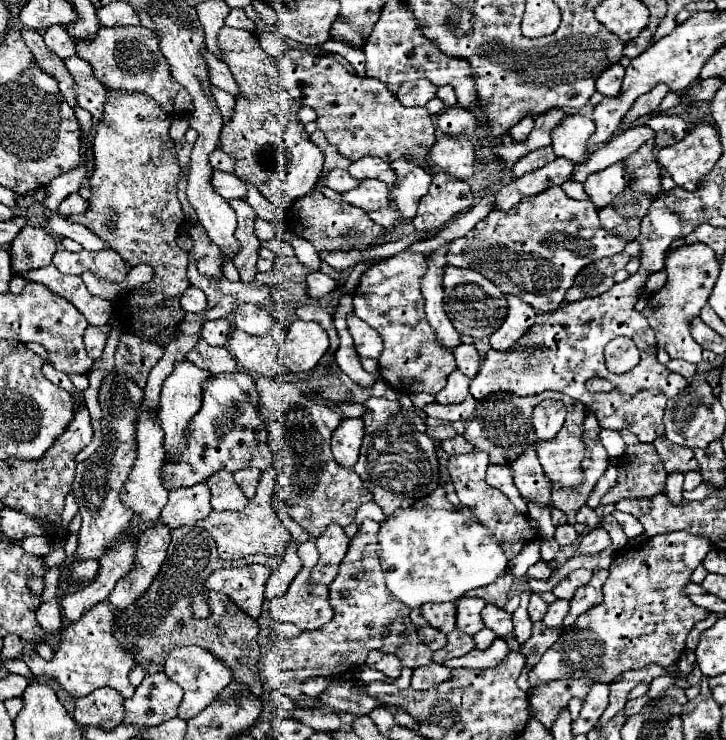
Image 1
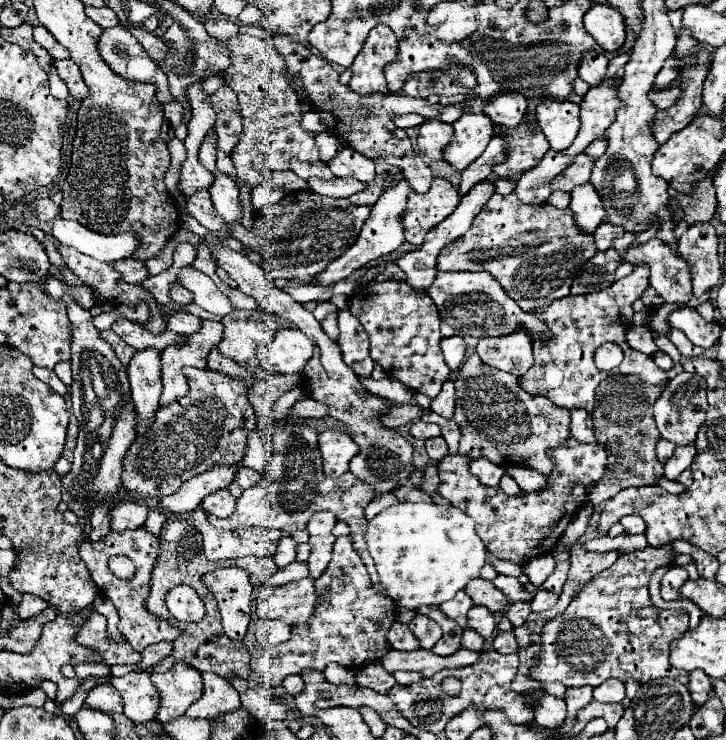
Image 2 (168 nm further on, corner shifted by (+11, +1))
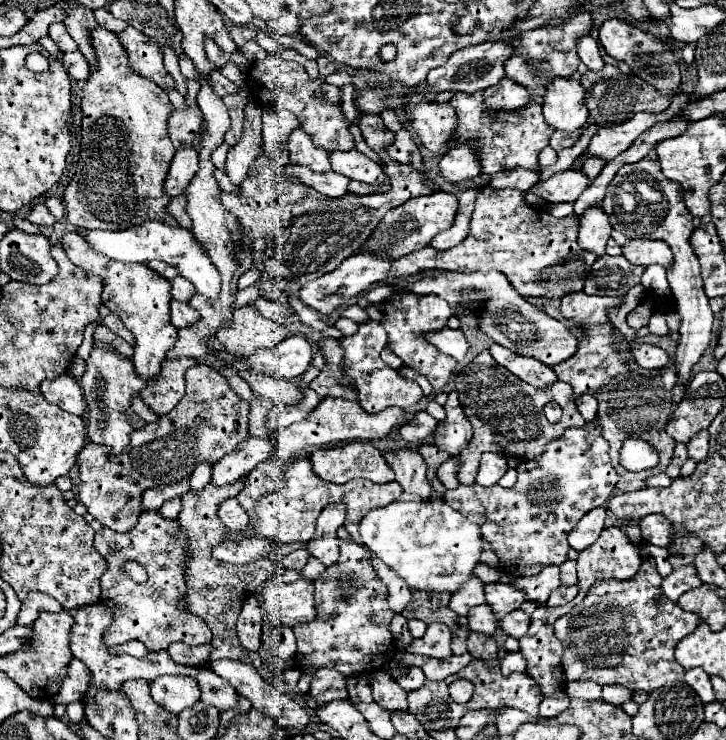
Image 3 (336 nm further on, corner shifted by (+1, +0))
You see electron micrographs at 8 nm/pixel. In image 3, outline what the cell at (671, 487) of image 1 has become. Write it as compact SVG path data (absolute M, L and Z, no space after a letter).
M708 431L696 433L690 441L688 441L688 457L694 459L696 463L702 461L708 455Z

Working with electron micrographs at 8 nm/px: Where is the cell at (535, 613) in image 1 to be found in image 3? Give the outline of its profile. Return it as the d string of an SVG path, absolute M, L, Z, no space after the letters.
M524 611L508 613L506 617L502 617L502 619L498 621L498 627L500 627L506 635L510 635L510 637L514 637L514 639L520 639L520 637L528 631L528 625L530 625L530 619L528 619L528 615L526 615Z

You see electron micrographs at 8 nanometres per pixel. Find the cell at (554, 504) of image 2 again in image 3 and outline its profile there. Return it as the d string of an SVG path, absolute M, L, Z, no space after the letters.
M598 419L592 423L586 423L586 427L570 427L560 439L550 441L546 445L544 453L530 459L522 461L518 465L518 481L514 487L504 489L500 485L494 487L482 487L478 483L474 485L460 485L458 489L446 491L444 501L456 509L458 513L470 517L480 531L482 537L492 545L494 553L500 559L500 571L520 577L520 575L536 575L548 565L560 565L568 557L568 533L576 523L584 517L594 507L604 505L606 501L612 499L614 487L618 481L618 473L614 471L608 455L608 441L602 437L602 429L598 425Z

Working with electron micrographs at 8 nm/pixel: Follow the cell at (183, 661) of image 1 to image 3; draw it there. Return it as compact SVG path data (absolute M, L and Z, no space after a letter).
M164 675L150 683L152 699L166 711L178 715L186 707L192 707L200 699L196 681L184 675Z

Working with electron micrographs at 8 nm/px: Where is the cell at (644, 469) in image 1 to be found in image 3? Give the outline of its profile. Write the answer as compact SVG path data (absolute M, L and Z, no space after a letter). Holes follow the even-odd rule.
M630 365L632 369L626 373L618 373L618 377L610 379L604 387L602 387L602 393L598 393L598 421L602 423L602 435L606 437L606 441L610 443L610 459L616 467L616 473L620 475L620 481L618 481L618 489L620 491L638 491L638 489L644 489L646 487L646 479L650 475L656 475L656 473L662 473L666 471L670 459L672 459L672 451L674 451L674 445L676 441L670 439L664 431L664 425L666 425L666 417L668 417L668 411L670 411L670 393L672 393L672 387L676 383L676 371L672 367L662 367L662 369L642 369L638 365ZM628 437L638 437L642 441L648 441L650 447L658 453L658 459L660 463L652 469L646 469L646 471L638 471L638 473L632 473L632 471L626 471L620 463L618 463L618 451L622 447L622 441L628 439Z

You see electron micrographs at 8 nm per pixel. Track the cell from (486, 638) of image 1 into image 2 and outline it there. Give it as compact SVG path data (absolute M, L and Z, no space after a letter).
M466 628L466 630L464 630L464 636L462 636L462 648L480 652L480 650L482 650L482 646L484 646L484 638L482 638L480 634L476 634L474 630Z

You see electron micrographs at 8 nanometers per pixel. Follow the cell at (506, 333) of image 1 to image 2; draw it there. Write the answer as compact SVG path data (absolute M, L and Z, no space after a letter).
M516 328L516 332L510 332L508 336L482 338L476 350L482 362L514 376L522 376L534 362L532 340L524 328Z

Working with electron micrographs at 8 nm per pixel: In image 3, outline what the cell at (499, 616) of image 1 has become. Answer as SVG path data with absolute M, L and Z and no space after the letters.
M478 605L468 613L468 627L470 631L478 631L478 633L486 633L486 635L494 635L494 631L498 629L498 623L492 615L490 605Z

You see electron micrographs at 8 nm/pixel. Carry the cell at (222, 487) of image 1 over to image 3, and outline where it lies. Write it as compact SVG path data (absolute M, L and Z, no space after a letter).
M226 499L218 509L218 517L232 533L240 533L250 525L246 511L240 507L240 503L236 499Z

